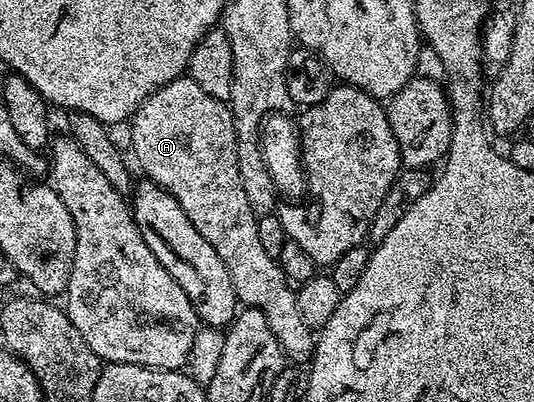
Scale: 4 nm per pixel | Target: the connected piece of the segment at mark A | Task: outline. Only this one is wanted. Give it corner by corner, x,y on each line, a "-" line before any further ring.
184,74
152,94
135,111
129,127
131,148
135,151
136,162
147,175
144,177
177,198
177,206
181,206
189,222
197,226
197,234
201,234
201,238
205,238
205,242
217,250
217,258
225,262
225,270
229,270
229,278
233,278
236,301
265,314
269,330
273,330
284,357
291,359
292,356
295,360
306,361
314,353
317,336
312,328
305,326
305,318
301,318
301,310
297,310
296,289
279,269
279,261
269,258
261,247
257,235
257,217
249,206
249,198
245,198
245,186
241,186
241,170
237,166
237,134
230,107
224,101
213,98
213,94
205,94
197,82

